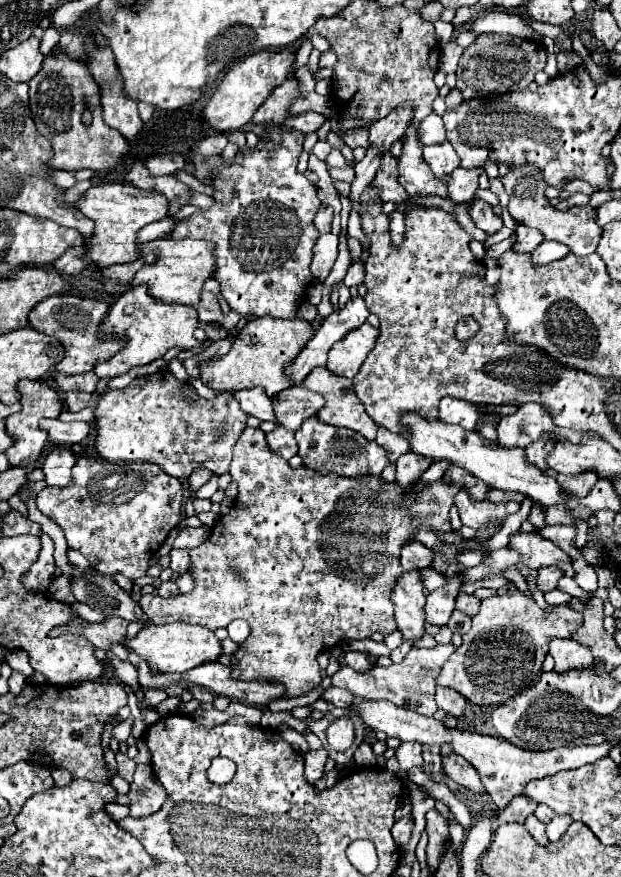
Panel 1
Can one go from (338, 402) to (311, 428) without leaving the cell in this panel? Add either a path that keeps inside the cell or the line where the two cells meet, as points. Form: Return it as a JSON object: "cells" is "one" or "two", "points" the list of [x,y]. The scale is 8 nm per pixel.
{"cells":"two","points":[[315,416],[322,423],[336,427],[345,427],[349,430],[357,431],[357,434],[363,435],[370,441],[376,440]]}

